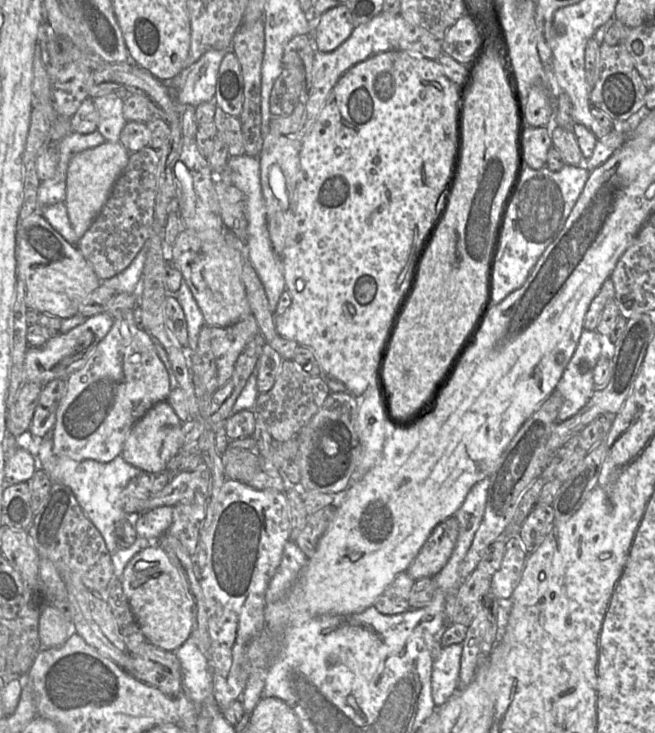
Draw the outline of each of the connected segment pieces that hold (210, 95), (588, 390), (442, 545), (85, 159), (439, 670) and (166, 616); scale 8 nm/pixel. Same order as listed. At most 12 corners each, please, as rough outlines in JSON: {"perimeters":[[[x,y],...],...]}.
{"perimeters":[[[209,50],[176,80],[180,101],[214,100],[228,50]],[[584,329],[560,381],[558,421],[593,396],[603,355],[599,333]],[[455,516],[438,524],[407,569],[415,581],[438,574],[458,534]],[[106,141],[72,156],[65,204],[80,239],[130,152]],[[462,643],[443,647],[433,661],[436,707],[458,689]],[[151,544],[120,579],[146,640],[175,652],[192,633],[191,601]]]}

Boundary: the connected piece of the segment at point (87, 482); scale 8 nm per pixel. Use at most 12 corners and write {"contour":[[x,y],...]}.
{"contour":[[51,432],[37,460],[68,486],[110,553],[127,518],[121,493],[141,471],[122,455],[110,462],[56,459]]}

